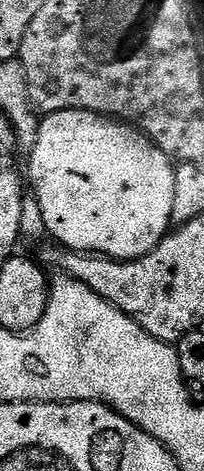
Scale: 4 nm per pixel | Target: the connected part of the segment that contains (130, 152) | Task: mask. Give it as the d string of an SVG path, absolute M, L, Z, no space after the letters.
M64 110L63 112L46 114L40 119L37 128L37 139L27 152L27 158L29 158L27 182L31 187L31 194L37 197L37 210L41 213L41 222L45 225L46 232L53 237L50 239L66 250L75 250L83 254L99 254L106 258L116 258L118 260L142 258L144 254L154 250L164 240L165 235L169 233L174 225L173 213L171 212L171 203L175 200L175 163L173 159L166 156L149 139L148 134L142 134L140 130L120 120L114 120L90 110Z

